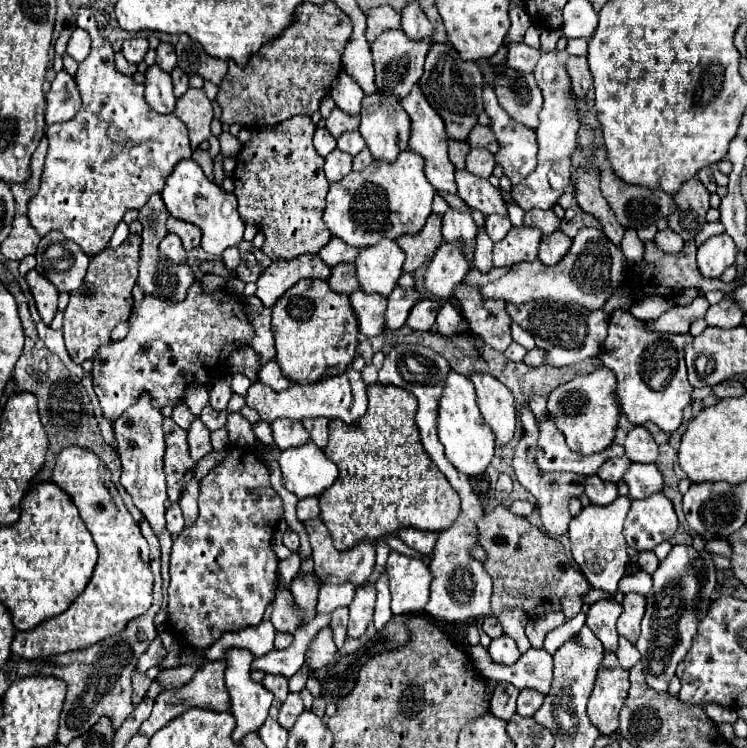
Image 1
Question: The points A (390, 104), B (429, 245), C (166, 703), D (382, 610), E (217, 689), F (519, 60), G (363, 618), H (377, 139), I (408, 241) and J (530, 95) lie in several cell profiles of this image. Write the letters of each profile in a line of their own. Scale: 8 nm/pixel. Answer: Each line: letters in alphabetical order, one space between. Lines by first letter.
A H
B I
C E
D
F
G
J

